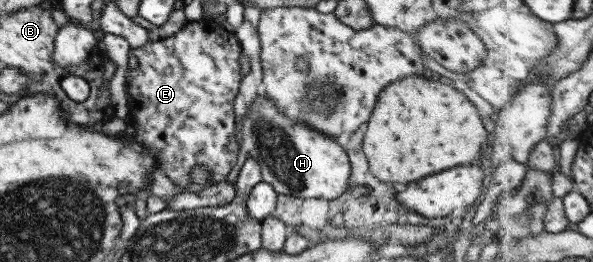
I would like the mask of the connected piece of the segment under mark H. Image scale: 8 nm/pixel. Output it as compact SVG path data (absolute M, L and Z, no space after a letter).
M257 92L248 113L244 116L240 131L240 152L238 160L242 162L247 158L248 162L260 167L261 180L270 183L277 194L284 196L296 196L296 198L322 198L322 200L334 200L346 190L350 174L350 164L345 151L336 143L335 138L326 136L322 132L307 128L301 123L292 123L275 108L261 92Z

